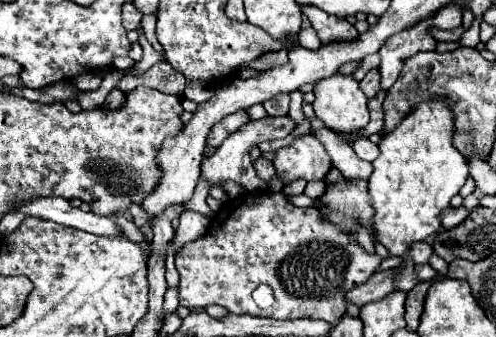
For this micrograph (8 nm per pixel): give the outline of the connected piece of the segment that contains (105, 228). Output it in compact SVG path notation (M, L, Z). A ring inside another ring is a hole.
M35 198L31 202L25 202L19 212L51 220L63 226L73 226L83 232L91 232L97 236L121 236L123 230L111 220L101 218L91 212L83 212L79 208L71 208L71 204L65 198Z

